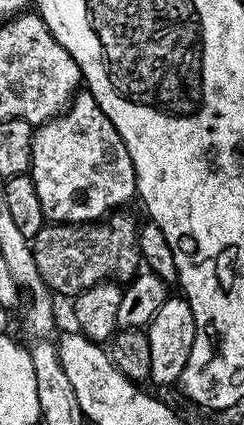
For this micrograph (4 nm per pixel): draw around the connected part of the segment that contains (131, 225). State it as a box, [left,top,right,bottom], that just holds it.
[32,210,142,298]

